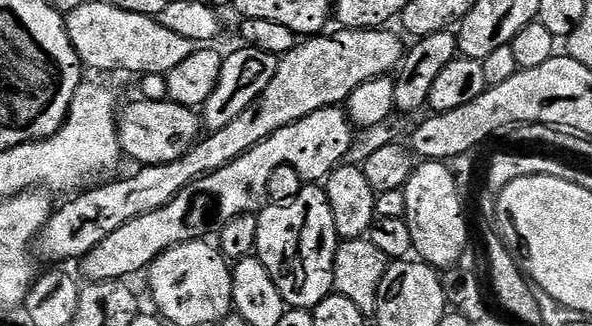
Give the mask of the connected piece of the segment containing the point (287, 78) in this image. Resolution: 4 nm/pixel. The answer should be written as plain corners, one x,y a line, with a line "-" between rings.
341,29
337,33
331,32
306,36
298,40
291,51
280,54
275,79
267,83
263,95
259,95
259,99
255,99
255,103
251,103
243,115
235,115
227,127
214,129
202,136
182,157
175,159
175,163
142,165
136,170
138,173
122,181
109,181
106,185
78,192
69,199
74,201
67,202
62,209
60,206
41,228
41,235
35,242
36,252
50,257
53,263
65,263
61,261
69,261
72,257
84,259
96,245
107,239
107,235
111,235
111,231
119,231
119,227
139,215
167,207
167,203
171,203
171,199
175,199
183,187
239,159
239,155
275,135
275,131
320,109
340,106
349,98
351,91
355,91
355,87
376,77
392,74
403,60
400,39
385,29

